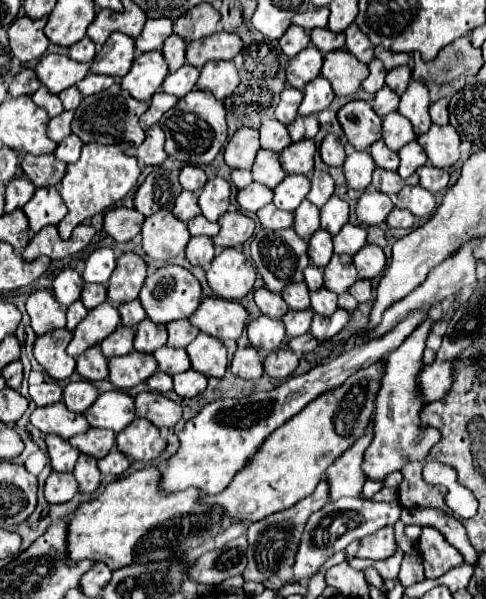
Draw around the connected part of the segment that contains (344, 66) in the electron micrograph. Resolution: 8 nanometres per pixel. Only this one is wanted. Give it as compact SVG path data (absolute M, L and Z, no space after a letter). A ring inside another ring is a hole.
M333 50L323 58L321 76L331 82L335 96L353 96L367 74L369 68L347 50Z

